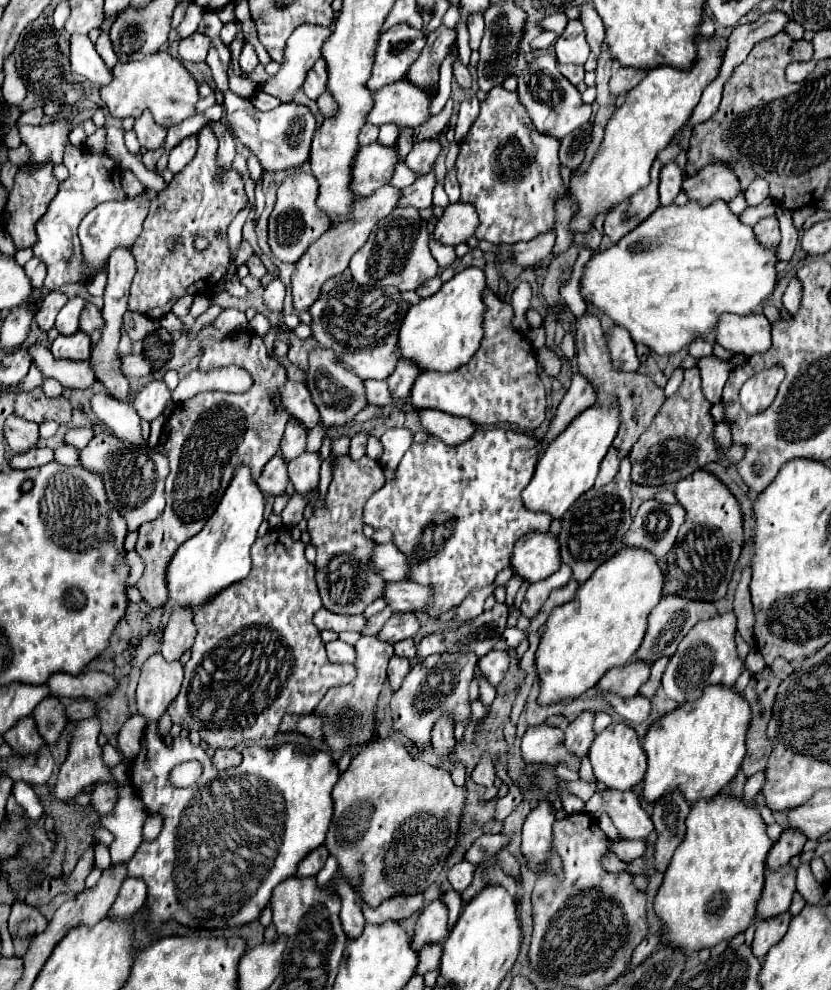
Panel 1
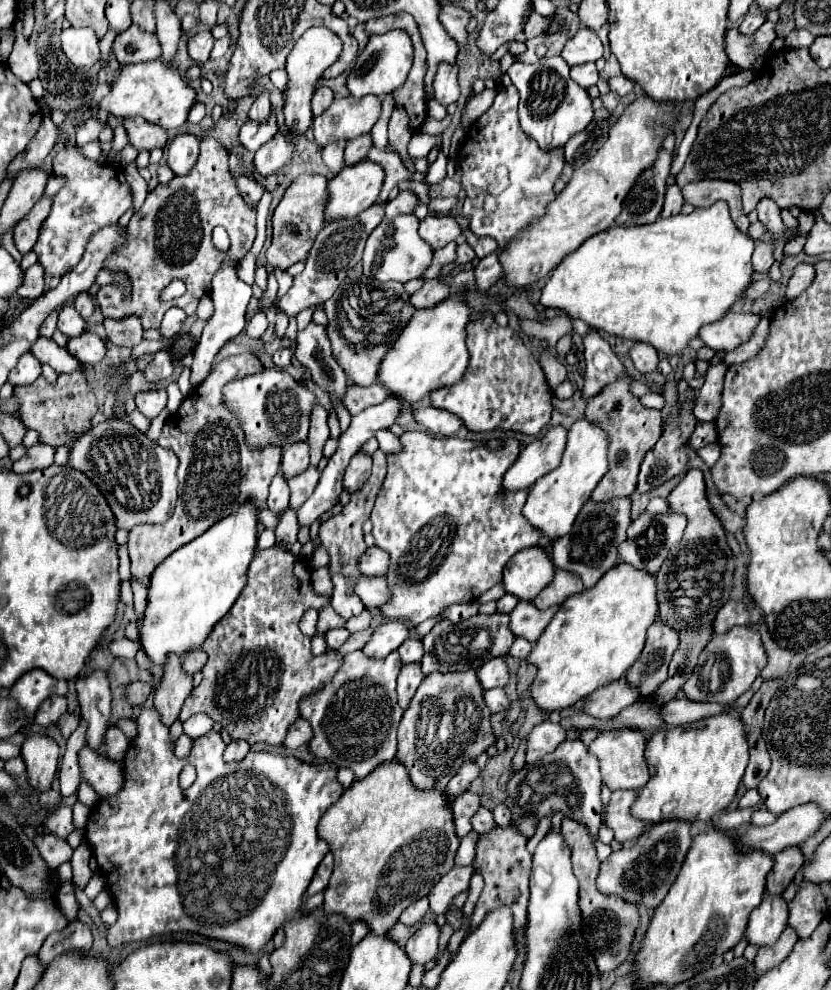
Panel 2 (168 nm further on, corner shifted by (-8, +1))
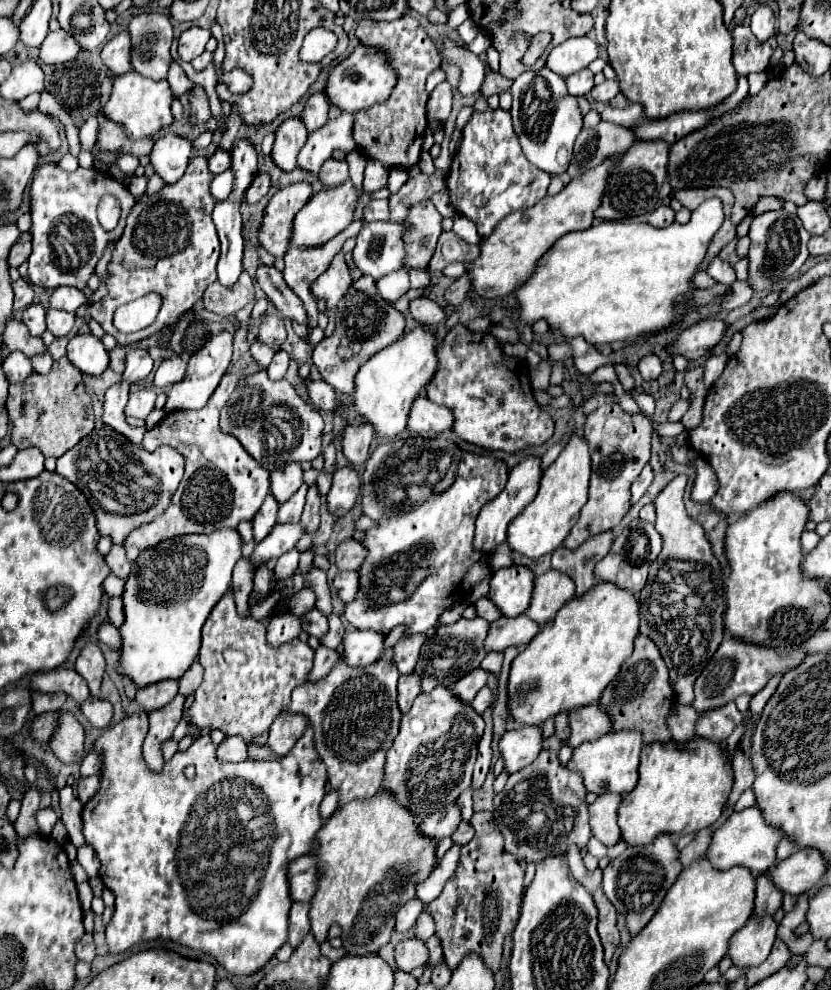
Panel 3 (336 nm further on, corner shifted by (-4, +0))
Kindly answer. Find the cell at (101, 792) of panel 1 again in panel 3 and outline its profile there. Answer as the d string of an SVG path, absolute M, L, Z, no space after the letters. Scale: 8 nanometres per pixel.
M62 710L58 714L58 728L50 738L50 748L60 762L78 762L84 756L84 730L72 714Z

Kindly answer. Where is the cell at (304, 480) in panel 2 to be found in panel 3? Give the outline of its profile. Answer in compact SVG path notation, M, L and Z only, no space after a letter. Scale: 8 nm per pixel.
M302 486L300 490L296 490L296 494L290 498L290 502L282 504L278 510L278 524L286 524L286 522L298 522L304 510L304 498L306 498L306 486Z

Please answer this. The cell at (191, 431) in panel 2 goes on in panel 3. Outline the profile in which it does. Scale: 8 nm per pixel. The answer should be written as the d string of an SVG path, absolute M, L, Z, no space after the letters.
M226 374L220 380L210 402L202 410L182 410L168 414L154 430L148 430L144 434L142 448L146 452L154 452L158 446L172 446L184 456L184 478L176 494L172 496L166 514L130 532L130 538L126 538L126 546L138 546L140 550L146 550L166 538L194 532L212 534L222 528L236 528L242 520L254 518L268 494L270 474L246 454L246 450L234 436L222 434L218 428L220 410L228 402L240 378L242 374Z

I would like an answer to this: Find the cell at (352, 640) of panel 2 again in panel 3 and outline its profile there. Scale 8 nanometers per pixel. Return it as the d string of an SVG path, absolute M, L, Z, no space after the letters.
M320 646L316 650L316 656L314 656L314 666L308 674L308 682L318 682L322 678L326 678L326 674L332 670L332 666L340 660L342 656L336 652L336 650L326 650L324 646Z

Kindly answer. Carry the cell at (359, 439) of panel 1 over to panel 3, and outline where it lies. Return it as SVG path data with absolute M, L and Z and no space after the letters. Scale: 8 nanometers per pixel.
M350 466L336 470L332 488L326 496L328 512L334 514L336 518L342 518L356 504L358 494L360 494L360 478L356 470L352 470Z

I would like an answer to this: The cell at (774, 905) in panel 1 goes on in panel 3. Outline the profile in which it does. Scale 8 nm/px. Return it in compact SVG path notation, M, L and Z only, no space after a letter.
M772 916L764 918L750 918L744 928L740 928L732 940L728 956L732 958L732 964L738 968L752 968L762 964L776 938L776 922Z

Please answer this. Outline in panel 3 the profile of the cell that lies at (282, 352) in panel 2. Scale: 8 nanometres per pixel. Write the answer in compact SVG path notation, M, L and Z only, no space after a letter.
M280 350L278 354L274 354L274 360L272 360L272 364L268 366L268 376L270 376L270 380L280 380L280 378L284 378L284 372L286 372L286 368L288 368L288 362L290 362L290 356L284 352L284 350Z

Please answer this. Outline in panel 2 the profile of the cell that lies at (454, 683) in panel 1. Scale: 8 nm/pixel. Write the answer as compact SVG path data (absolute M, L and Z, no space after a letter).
M476 669L458 671L458 673L436 673L434 671L428 677L424 677L424 681L418 687L416 695L412 697L408 709L404 711L404 717L398 725L396 757L400 761L404 761L408 773L410 773L410 779L416 787L446 789L450 777L454 775L454 769L458 769L458 761L464 761L462 757L466 753L468 753L468 757L478 757L494 743L496 743L496 737L494 737L492 725L490 725L490 709L484 703L484 689L476 677Z

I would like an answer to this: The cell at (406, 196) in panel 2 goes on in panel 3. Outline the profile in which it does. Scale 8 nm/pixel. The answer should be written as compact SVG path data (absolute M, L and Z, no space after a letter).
M370 200L364 206L364 220L374 222L374 220L386 220L388 218L388 200Z

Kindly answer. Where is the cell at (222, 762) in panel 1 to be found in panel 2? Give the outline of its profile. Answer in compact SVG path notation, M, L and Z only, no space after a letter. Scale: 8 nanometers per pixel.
M232 741L226 751L224 751L224 761L232 763L232 761L242 761L250 751L250 745L246 741Z

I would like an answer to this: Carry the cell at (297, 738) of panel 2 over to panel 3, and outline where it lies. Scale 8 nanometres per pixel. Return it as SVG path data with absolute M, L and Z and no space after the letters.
M278 716L274 720L274 724L270 726L270 738L268 738L268 746L276 756L286 756L292 746L296 744L296 740L302 736L304 728L308 724L306 716Z

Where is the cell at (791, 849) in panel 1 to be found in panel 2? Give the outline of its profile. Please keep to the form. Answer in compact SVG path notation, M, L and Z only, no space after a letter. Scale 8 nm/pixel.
M788 847L788 849L776 853L772 875L768 875L766 893L768 895L782 893L788 887L788 883L794 879L796 871L802 867L802 863L804 863L804 855L802 855L800 847Z

